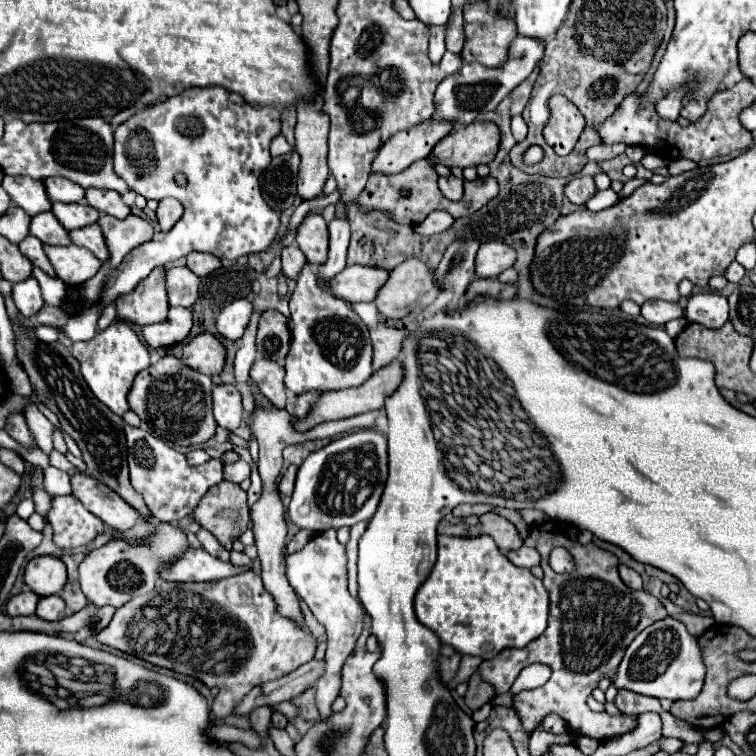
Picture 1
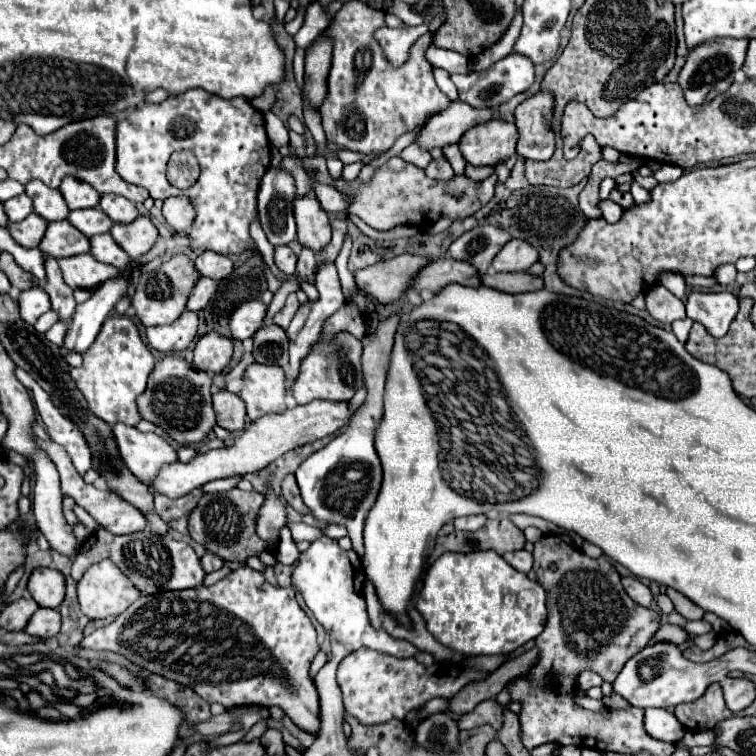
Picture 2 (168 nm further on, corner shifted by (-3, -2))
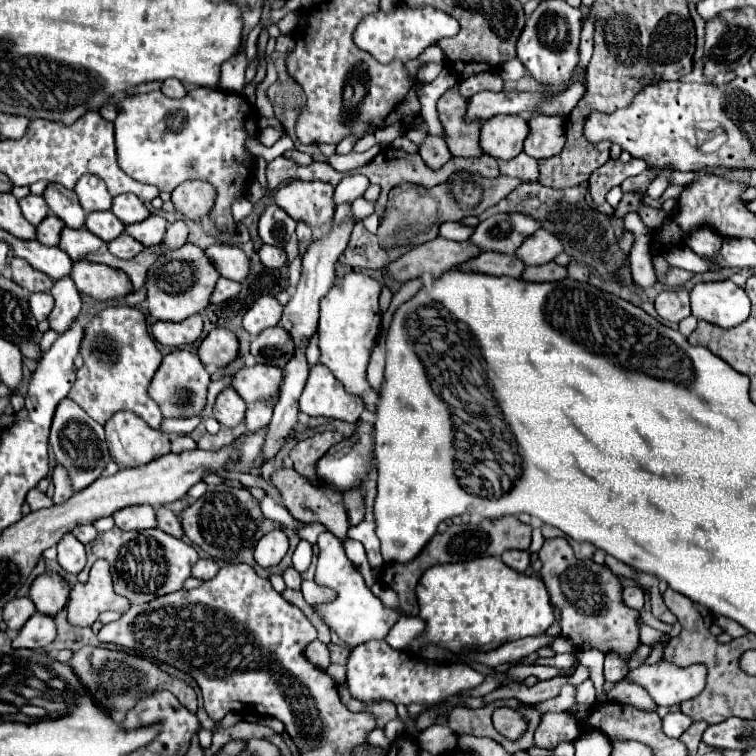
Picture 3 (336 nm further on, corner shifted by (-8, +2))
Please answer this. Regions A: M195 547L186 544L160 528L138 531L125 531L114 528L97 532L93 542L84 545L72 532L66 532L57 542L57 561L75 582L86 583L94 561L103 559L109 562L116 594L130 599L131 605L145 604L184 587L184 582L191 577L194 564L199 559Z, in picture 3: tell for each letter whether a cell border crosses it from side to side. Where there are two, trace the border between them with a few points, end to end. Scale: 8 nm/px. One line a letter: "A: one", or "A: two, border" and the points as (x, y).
A: two, border (85, 545), (86, 561), (74, 578)

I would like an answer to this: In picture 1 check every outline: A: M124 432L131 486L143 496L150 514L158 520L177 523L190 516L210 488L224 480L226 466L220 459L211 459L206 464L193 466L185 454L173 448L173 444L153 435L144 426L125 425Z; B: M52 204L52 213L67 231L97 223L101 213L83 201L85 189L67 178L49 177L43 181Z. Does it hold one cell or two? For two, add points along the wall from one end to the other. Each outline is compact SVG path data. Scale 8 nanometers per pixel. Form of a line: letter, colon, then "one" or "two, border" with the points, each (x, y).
A: one
B: two, border (53, 202), (68, 202), (83, 202)

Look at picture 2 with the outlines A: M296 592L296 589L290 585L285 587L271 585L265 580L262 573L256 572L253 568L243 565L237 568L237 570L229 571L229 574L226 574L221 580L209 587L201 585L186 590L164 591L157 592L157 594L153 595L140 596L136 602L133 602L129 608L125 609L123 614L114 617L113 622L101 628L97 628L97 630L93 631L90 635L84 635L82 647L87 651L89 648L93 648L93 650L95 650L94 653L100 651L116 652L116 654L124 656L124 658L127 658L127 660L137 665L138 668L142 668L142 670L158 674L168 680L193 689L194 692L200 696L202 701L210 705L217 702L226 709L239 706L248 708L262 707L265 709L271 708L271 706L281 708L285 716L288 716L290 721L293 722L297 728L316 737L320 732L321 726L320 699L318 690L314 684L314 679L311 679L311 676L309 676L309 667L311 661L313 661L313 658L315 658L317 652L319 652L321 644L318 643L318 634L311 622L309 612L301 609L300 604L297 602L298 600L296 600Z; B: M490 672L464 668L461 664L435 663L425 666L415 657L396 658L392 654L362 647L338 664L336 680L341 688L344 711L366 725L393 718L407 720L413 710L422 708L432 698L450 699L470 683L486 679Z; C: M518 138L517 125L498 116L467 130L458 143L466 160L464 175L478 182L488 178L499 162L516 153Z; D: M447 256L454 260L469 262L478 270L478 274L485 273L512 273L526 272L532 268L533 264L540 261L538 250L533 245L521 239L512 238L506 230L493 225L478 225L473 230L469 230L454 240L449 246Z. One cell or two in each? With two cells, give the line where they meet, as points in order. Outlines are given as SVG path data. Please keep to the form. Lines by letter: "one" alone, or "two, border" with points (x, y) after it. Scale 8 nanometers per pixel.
A: one
B: one
C: two, border (466, 163), (471, 163), (474, 166), (491, 165), (493, 167)
D: two, border (512, 239), (494, 256), (489, 266), (490, 271)

